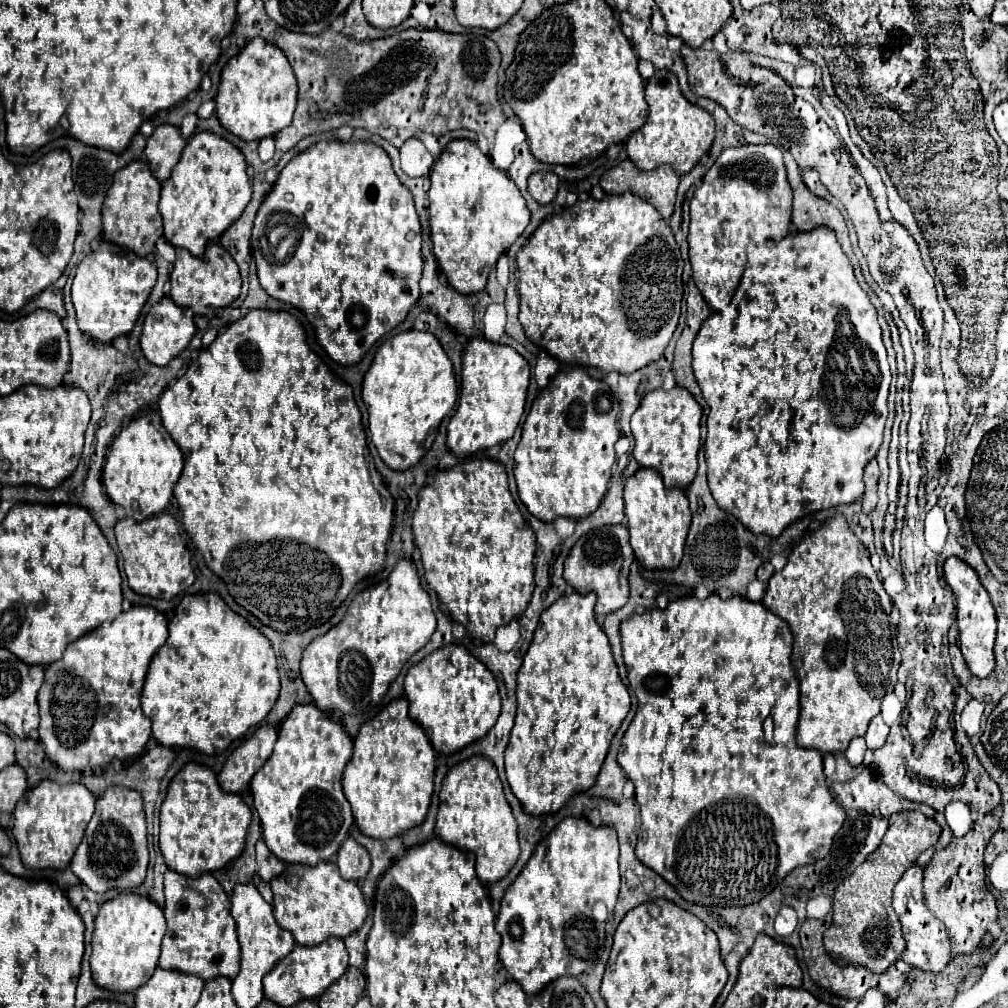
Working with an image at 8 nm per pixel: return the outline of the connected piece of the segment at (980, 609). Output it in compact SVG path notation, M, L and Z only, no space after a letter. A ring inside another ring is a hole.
M951 556L945 560L943 566L943 576L953 590L957 598L957 626L959 626L959 648L963 652L963 658L973 674L979 678L987 678L993 668L995 668L995 656L993 656L993 644L995 644L995 630L997 630L997 620L995 620L995 610L991 606L987 590L981 586L979 576L975 570L965 564L963 560Z

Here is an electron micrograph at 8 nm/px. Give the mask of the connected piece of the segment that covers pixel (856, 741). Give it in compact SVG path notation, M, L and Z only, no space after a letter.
M853 738L853 742L849 744L849 748L847 748L847 752L845 752L845 758L849 760L851 766L859 766L859 764L863 764L865 750L867 750L865 738Z

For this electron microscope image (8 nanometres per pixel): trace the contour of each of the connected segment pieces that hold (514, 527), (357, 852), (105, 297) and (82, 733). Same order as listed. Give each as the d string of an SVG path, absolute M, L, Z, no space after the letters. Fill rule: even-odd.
M469 458L467 472L465 464L437 472L433 484L421 488L419 492L419 504L413 512L411 530L415 546L421 550L425 580L447 606L451 618L463 624L469 636L481 642L493 642L499 626L509 624L525 612L535 588L535 534L523 520L509 492L503 464L489 458Z
M347 838L343 842L343 846L339 848L337 866L339 866L339 872L345 880L361 882L361 880L365 880L365 876L371 868L369 852L361 844L357 844L353 838Z
M101 240L99 248L85 256L85 260L77 266L73 278L71 294L79 330L95 342L105 344L113 342L117 336L127 336L133 330L155 282L157 268L153 262L147 258L137 258L135 254L127 254L121 248Z
M133 606L129 612L119 614L115 622L102 624L101 628L91 630L81 640L69 644L63 658L45 668L45 682L39 690L39 740L51 762L65 772L83 772L87 768L101 768L113 758L135 758L145 750L145 744L151 738L151 720L143 714L139 698L151 658L165 644L165 640L165 616L151 606Z

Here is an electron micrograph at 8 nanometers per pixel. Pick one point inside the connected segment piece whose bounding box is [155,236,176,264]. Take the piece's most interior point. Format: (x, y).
(162, 247)

